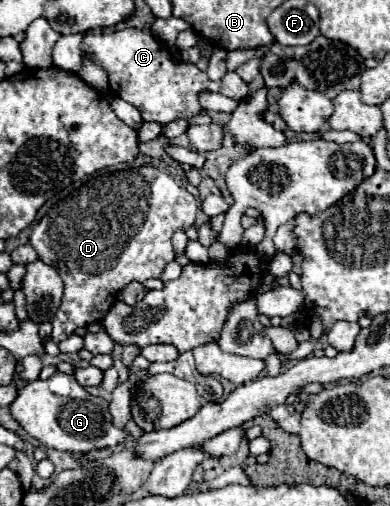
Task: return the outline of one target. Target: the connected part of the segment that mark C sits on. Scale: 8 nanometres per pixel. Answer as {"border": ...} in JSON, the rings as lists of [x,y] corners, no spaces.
{"border":[[[124,28],[110,34],[88,32],[82,40],[84,52],[92,54],[108,72],[110,90],[140,110],[144,122],[168,124],[180,118],[194,118],[204,112],[198,96],[202,92],[222,92],[228,98],[242,100],[248,96],[248,84],[236,72],[226,72],[218,82],[210,80],[196,64],[176,60],[174,50],[166,48],[152,34],[140,28]]]}

